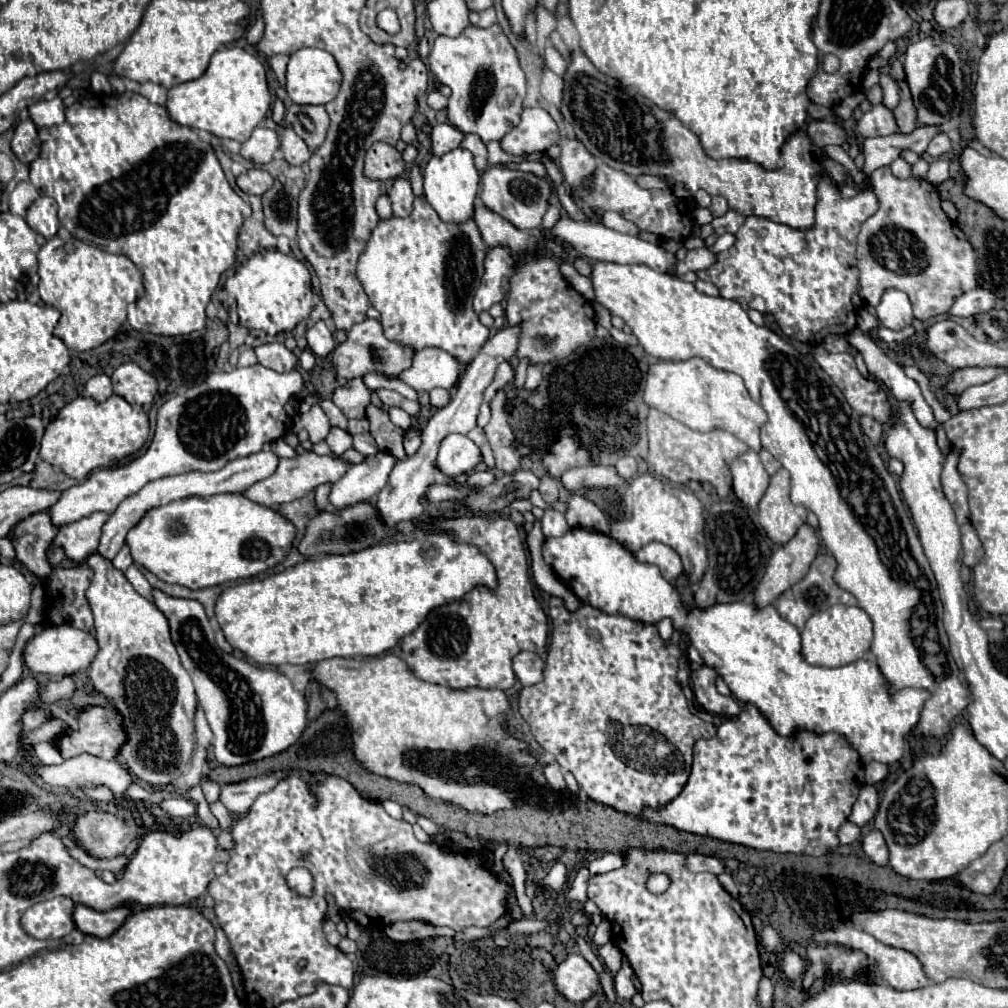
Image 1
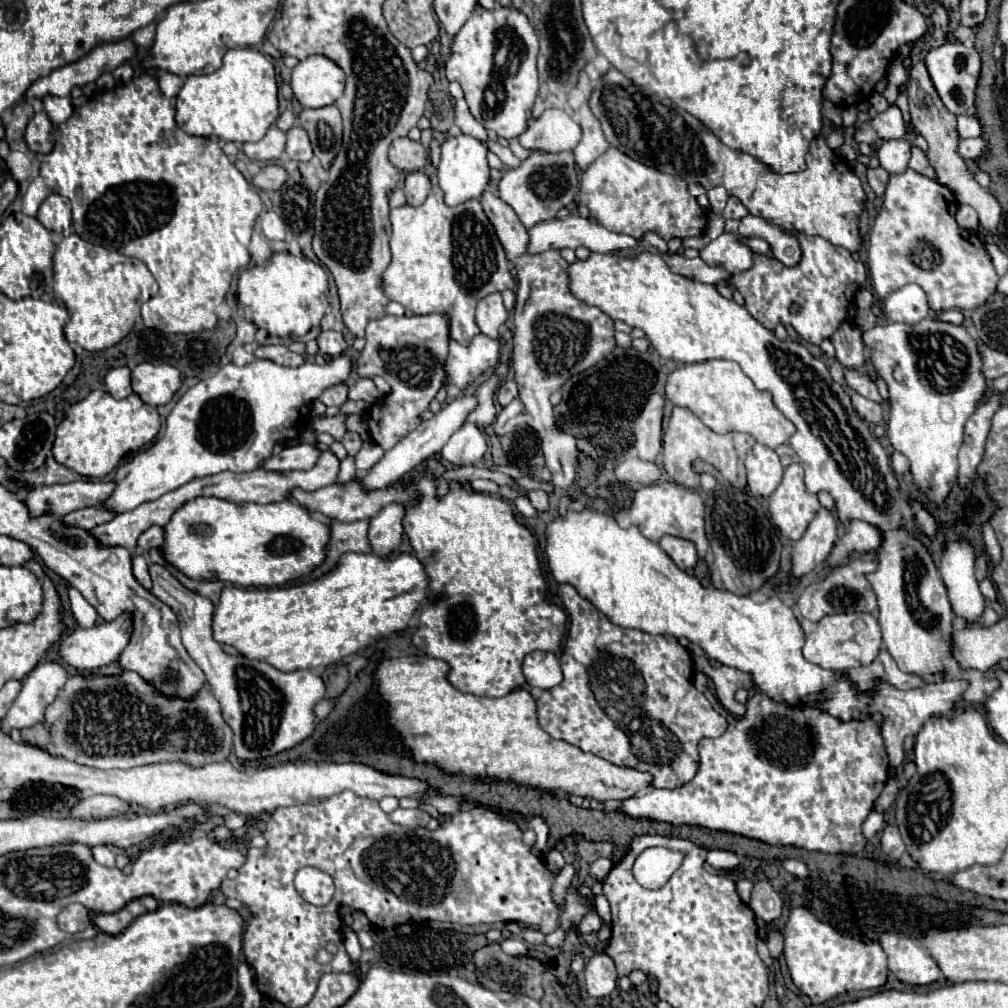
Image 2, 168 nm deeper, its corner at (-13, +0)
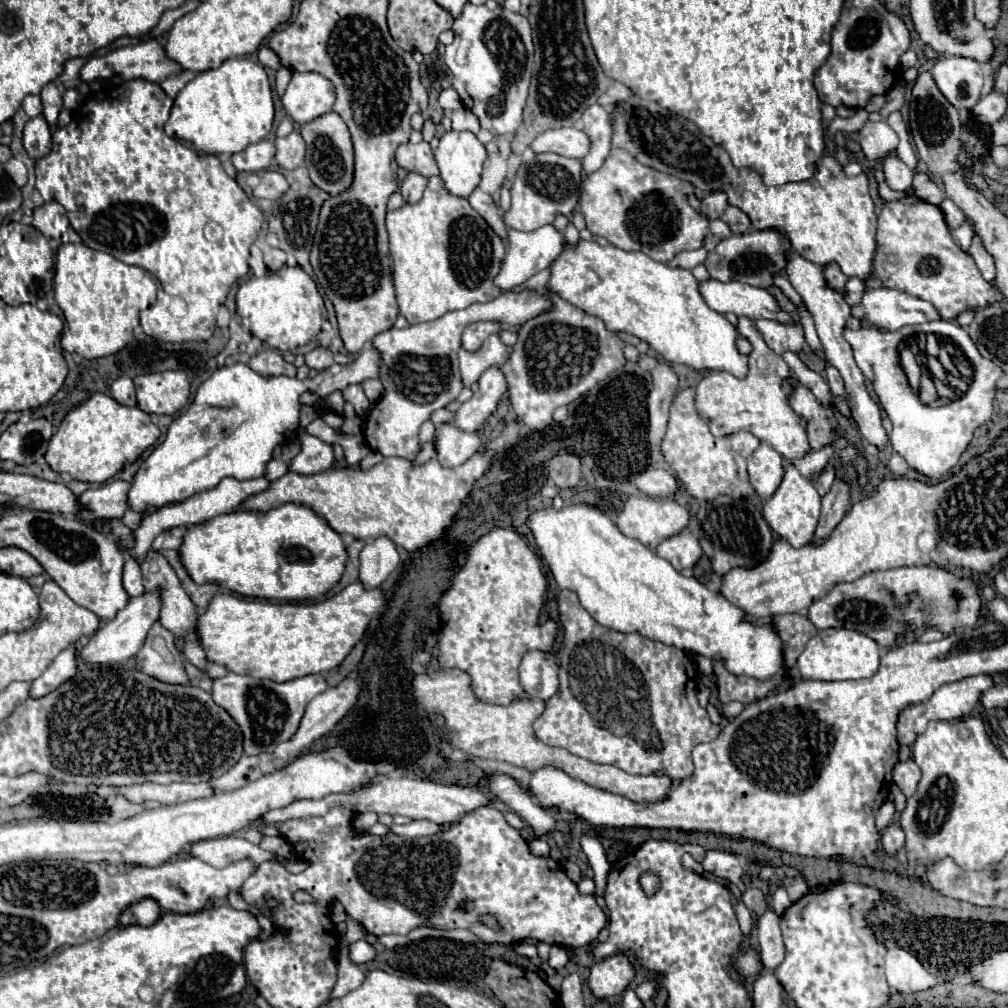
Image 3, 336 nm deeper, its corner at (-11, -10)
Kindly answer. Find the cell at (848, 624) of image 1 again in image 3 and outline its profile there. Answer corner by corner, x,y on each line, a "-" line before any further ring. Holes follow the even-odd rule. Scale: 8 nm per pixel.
826,628
820,630
798,658
798,670
804,680
852,680
870,678
876,674
880,662
880,646
876,640
862,632
846,628

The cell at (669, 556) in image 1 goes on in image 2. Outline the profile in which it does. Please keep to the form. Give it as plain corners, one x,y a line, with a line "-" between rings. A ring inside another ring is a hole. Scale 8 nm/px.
662,536
660,538
662,550
676,562
680,570
692,568
698,562
698,552
694,542
684,540
684,538
674,538
674,536

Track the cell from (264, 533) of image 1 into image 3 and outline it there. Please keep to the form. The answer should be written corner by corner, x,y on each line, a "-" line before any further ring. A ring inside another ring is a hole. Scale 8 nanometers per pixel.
282,504
280,508
268,512
232,512
214,516
208,522
194,524
188,528
180,546
180,562
188,576
196,584
220,584
236,594
266,600
312,600
324,596
342,576
346,562
346,548
326,520
314,514
306,506

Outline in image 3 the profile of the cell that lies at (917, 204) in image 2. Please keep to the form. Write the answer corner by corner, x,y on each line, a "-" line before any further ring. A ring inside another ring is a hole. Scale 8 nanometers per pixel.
906,194
902,200
884,204
878,216
876,242
874,276
880,286
928,300
944,320
954,320
964,310
980,310
1004,300
998,284
984,280
974,258
952,240
942,210
930,202

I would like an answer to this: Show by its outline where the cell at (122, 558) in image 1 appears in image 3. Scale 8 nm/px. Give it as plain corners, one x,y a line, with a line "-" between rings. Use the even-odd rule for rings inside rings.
174,528
174,530
166,530
160,536
156,536
152,550
160,552
160,550
168,550
168,548
178,548
182,544
182,536
184,536
186,528

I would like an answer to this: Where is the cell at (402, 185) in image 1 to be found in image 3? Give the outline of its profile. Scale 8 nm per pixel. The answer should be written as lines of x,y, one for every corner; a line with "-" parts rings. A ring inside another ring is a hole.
410,172
410,174
402,180
402,184
400,184
400,194
402,194
402,198
404,198
408,204
416,204
416,202
422,198
422,194
424,194
426,184
428,184
428,178

